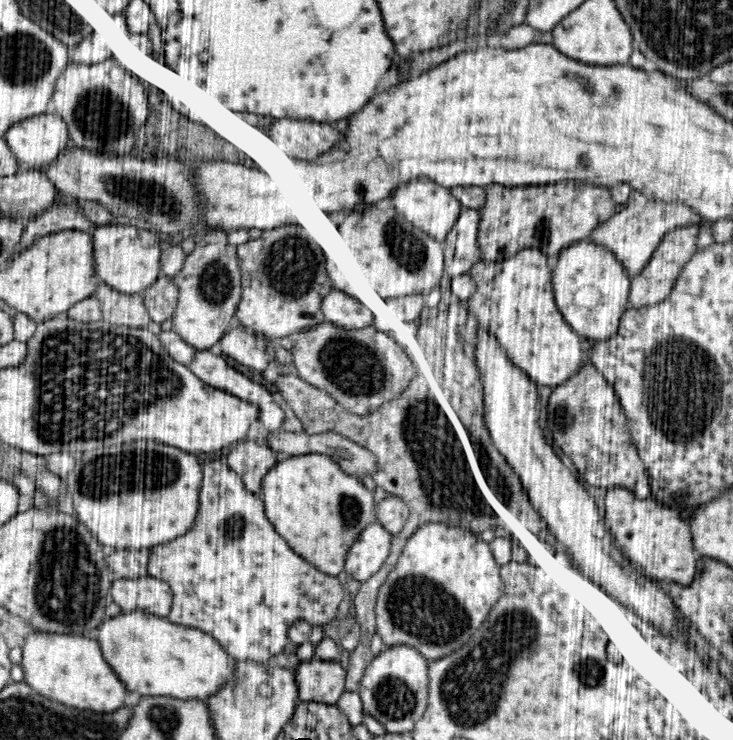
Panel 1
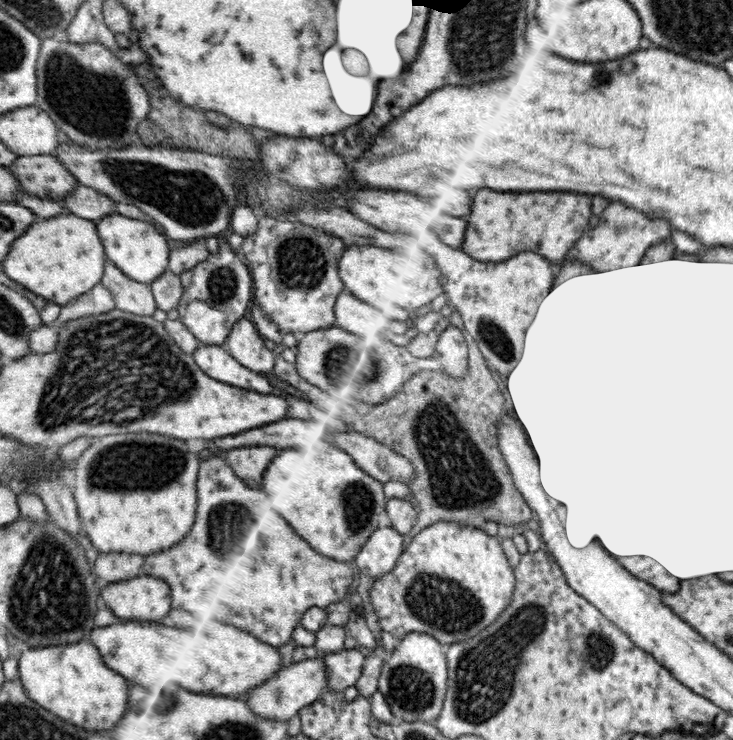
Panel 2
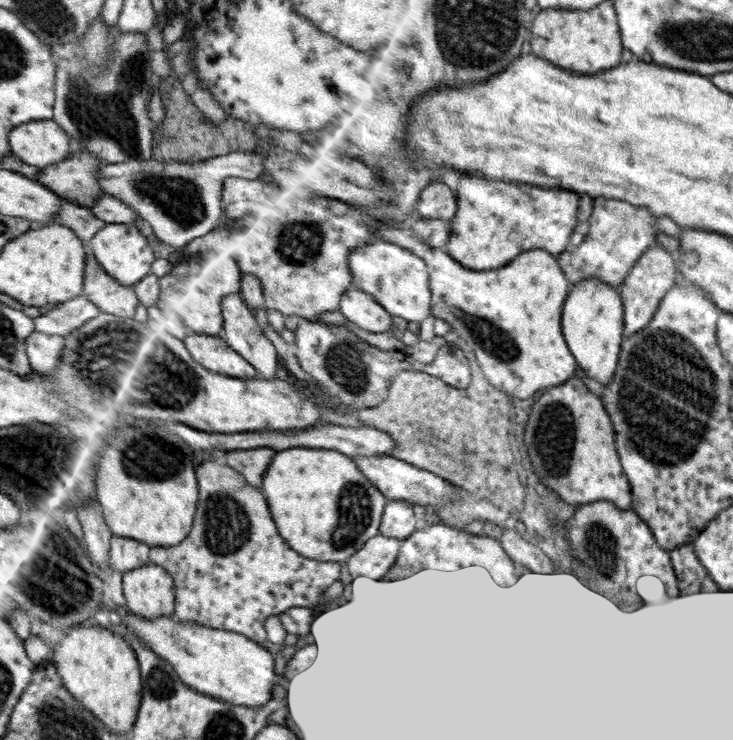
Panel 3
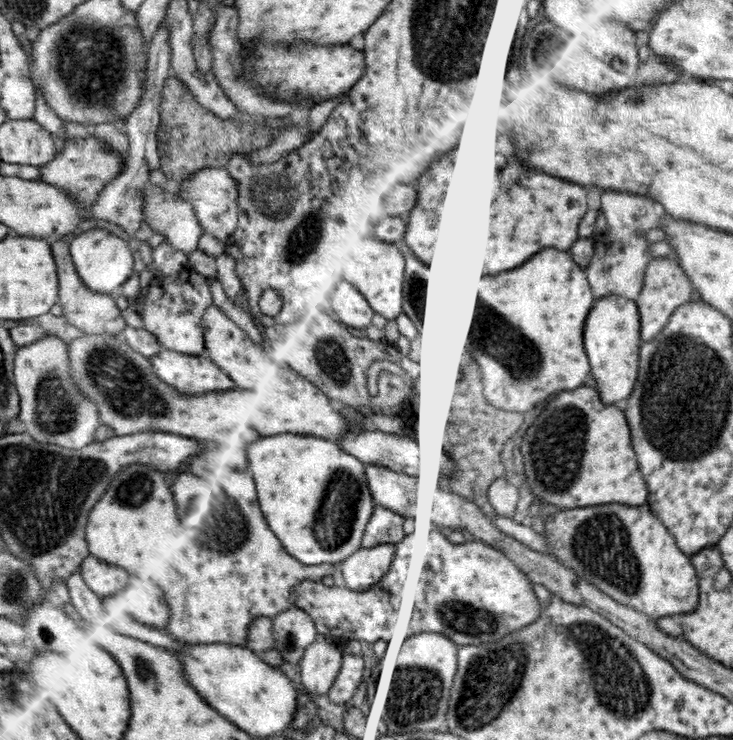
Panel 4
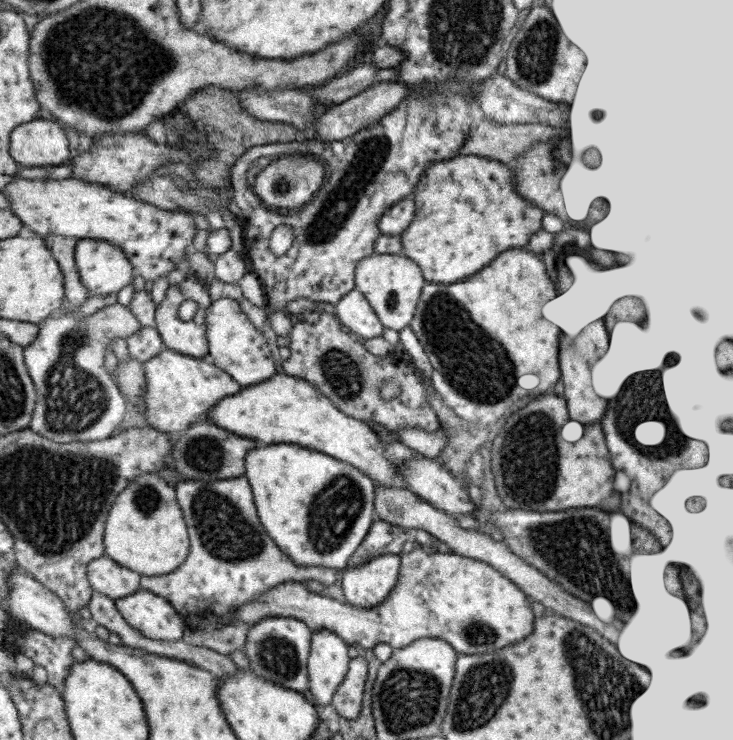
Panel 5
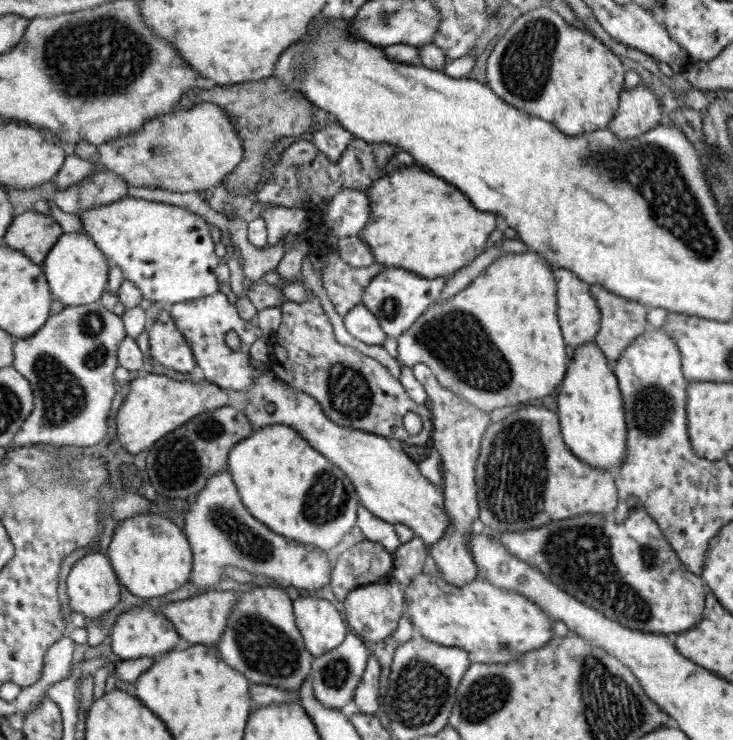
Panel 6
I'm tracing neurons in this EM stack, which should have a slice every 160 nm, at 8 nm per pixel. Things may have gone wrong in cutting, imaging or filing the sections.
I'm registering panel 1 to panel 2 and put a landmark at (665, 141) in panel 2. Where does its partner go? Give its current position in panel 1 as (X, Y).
(663, 148)

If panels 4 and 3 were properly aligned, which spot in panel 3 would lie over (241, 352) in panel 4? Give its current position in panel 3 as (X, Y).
(252, 342)

